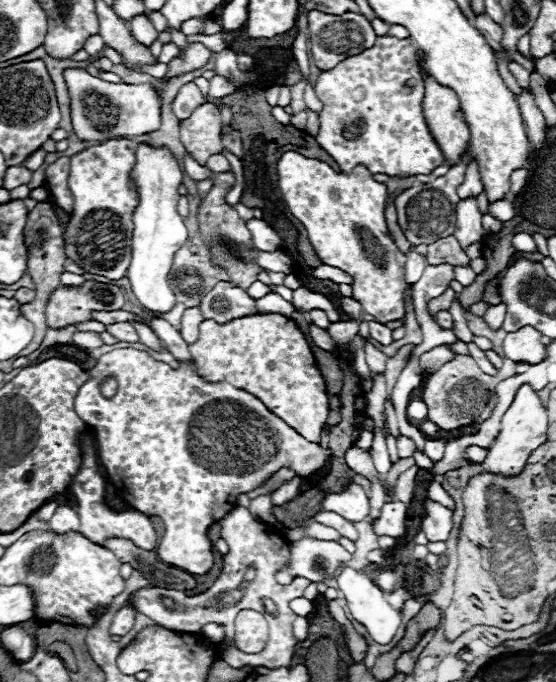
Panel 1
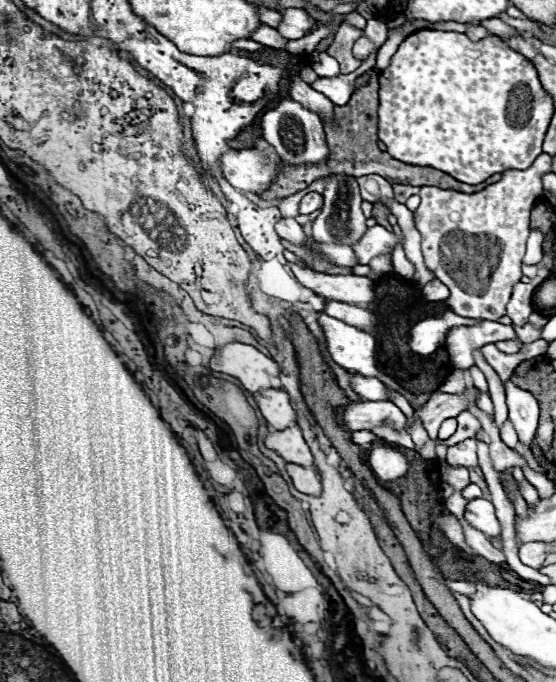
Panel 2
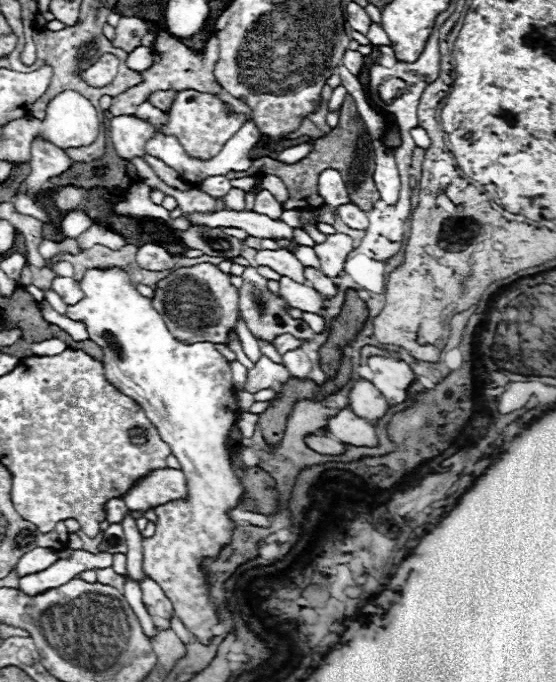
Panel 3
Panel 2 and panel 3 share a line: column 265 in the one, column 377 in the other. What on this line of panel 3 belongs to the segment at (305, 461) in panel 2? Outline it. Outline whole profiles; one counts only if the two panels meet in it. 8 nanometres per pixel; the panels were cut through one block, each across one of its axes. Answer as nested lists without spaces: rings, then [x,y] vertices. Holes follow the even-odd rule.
[[[350,408],[340,410],[336,416],[326,420],[326,430],[336,434],[336,438],[344,444],[354,446],[376,446],[378,438],[374,426],[364,418],[358,418]]]

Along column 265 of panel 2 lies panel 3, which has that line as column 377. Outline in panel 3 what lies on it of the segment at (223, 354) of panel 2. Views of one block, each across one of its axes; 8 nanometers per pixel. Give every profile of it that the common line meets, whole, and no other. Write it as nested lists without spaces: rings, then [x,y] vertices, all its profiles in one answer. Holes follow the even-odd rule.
[[[370,356],[366,364],[374,372],[372,384],[382,392],[386,400],[396,404],[406,400],[406,388],[414,380],[414,372],[406,362],[386,356]]]

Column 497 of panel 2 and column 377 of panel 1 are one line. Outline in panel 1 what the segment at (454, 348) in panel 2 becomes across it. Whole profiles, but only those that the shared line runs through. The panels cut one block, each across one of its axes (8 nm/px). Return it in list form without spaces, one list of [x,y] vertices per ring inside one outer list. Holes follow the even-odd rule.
[[[368,322],[368,324],[370,324],[370,336],[372,336],[378,344],[382,344],[382,346],[392,344],[392,330],[390,330],[388,326],[384,326],[384,324],[380,324],[380,322]]]

